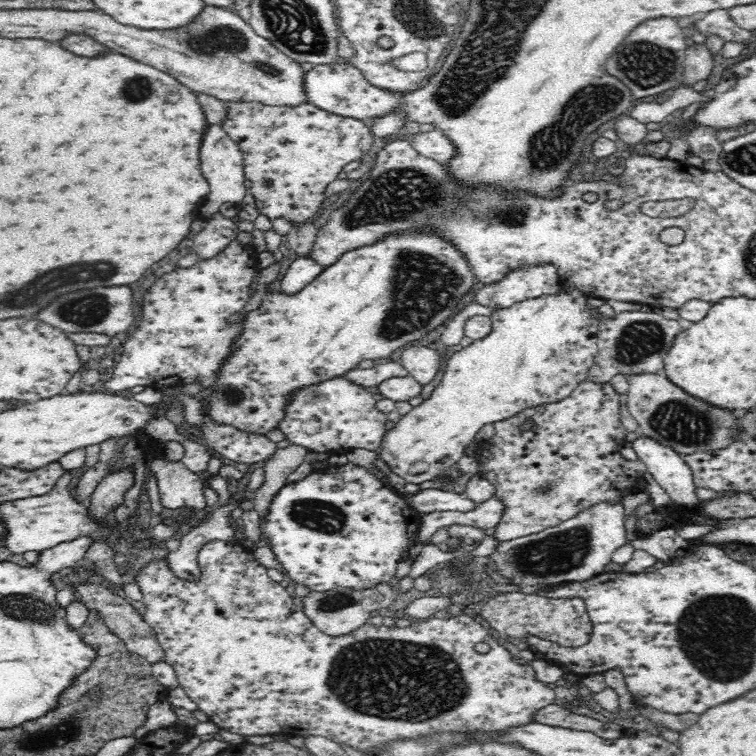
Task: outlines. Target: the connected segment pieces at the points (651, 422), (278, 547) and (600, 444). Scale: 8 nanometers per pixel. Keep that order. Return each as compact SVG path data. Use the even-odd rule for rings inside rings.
M646 373L626 377L629 382L626 405L630 415L637 420L642 436L657 440L681 455L726 448L735 436L734 420L737 413L715 408L700 399L694 400L694 396L670 382L665 374Z
M347 463L342 466L328 465L325 469L313 470L308 476L304 476L302 480L284 485L274 497L265 521L261 522L261 536L264 538L264 544L267 542L271 544L276 560L281 564L279 569L284 569L282 573L290 583L303 584L316 592L326 592L336 587L354 590L372 589L375 588L376 584L388 584L394 578L398 564L408 557L409 547L415 543L419 524L420 518L417 511L411 506L405 496L398 495L389 484L376 478L368 468Z
M583 380L575 391L564 400L526 408L519 414L506 420L493 423L496 434L490 440L490 446L482 442L476 449L478 458L478 474L495 486L495 496L499 496L506 505L506 510L500 522L490 531L498 541L506 542L542 532L550 527L557 527L565 520L573 519L600 503L620 503L626 494L636 488L642 488L644 480L642 473L647 466L640 460L627 460L620 454L624 444L625 430L620 421L622 395L617 393L610 383L598 384ZM526 420L533 420L533 429L522 431L520 426Z

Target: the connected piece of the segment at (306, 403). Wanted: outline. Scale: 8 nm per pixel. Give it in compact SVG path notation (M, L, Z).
M334 376L319 381L318 384L308 384L302 388L296 388L287 394L286 406L283 406L282 420L277 428L286 434L286 440L291 444L302 446L308 451L317 453L345 452L353 448L366 448L366 450L378 451L384 443L387 433L387 417L376 409L377 397L369 388L358 384L349 377Z

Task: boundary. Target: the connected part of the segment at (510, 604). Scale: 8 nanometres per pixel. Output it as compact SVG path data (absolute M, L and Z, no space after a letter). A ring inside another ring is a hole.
M518 591L498 593L484 604L480 614L502 639L512 637L526 641L528 636L536 636L560 646L577 647L587 644L592 632L591 619L579 598L546 598L536 593L522 594Z

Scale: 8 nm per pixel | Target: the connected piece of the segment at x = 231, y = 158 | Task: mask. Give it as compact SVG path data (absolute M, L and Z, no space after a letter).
M210 124L206 128L204 138L202 138L202 146L200 146L200 160L202 160L202 172L210 184L210 196L206 196L206 200L210 204L200 206L198 218L210 218L219 211L224 202L240 204L246 198L249 190L244 185L246 175L243 171L245 166L242 152L239 150L238 144L235 144L227 136L222 126Z

